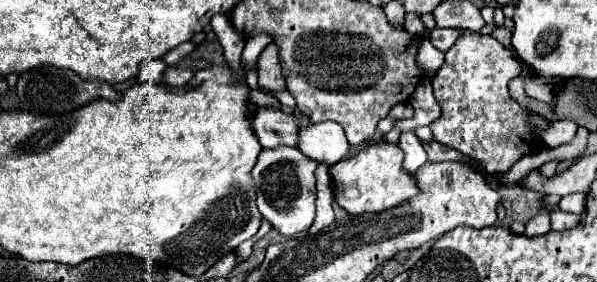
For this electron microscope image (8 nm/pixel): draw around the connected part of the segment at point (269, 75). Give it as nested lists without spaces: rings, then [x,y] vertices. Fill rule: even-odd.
[[[266,47],[258,59],[258,89],[268,93],[284,91],[284,77],[280,71],[278,51],[274,47]]]

